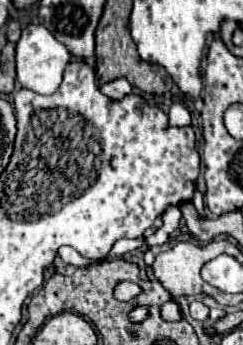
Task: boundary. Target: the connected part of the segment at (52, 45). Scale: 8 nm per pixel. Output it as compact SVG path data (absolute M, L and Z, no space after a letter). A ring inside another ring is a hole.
M27 25L17 41L17 81L39 95L51 95L63 81L63 69L69 63L69 49L59 43L43 25Z

